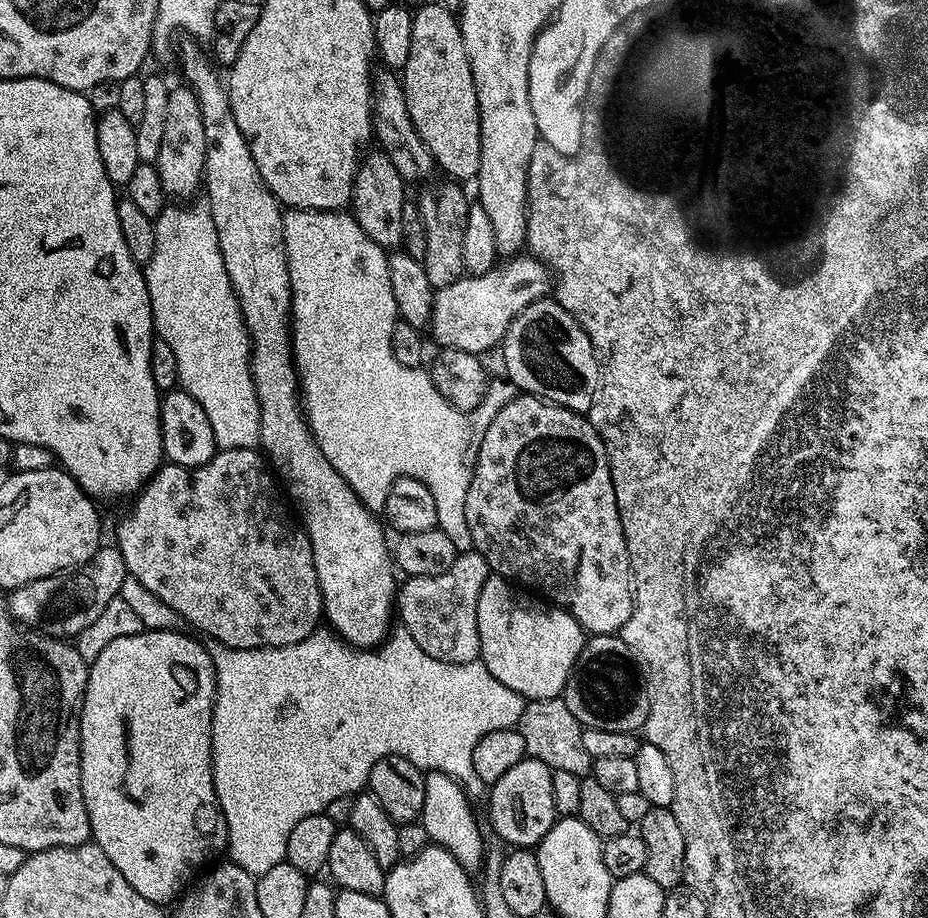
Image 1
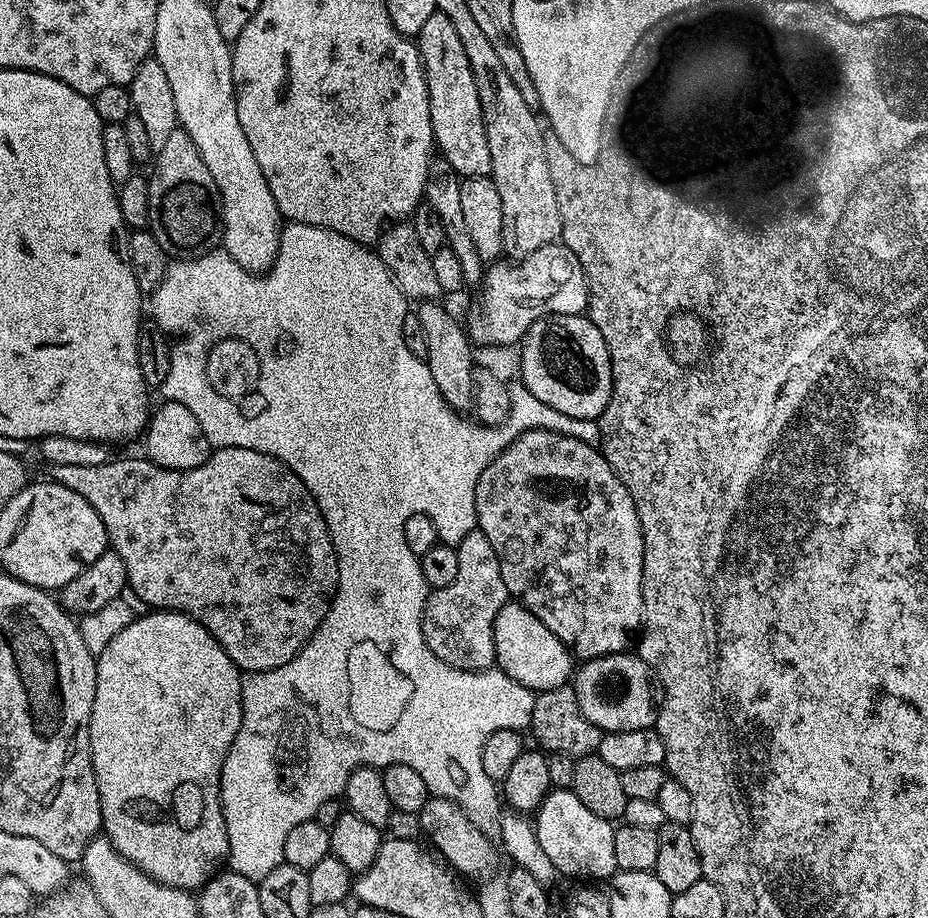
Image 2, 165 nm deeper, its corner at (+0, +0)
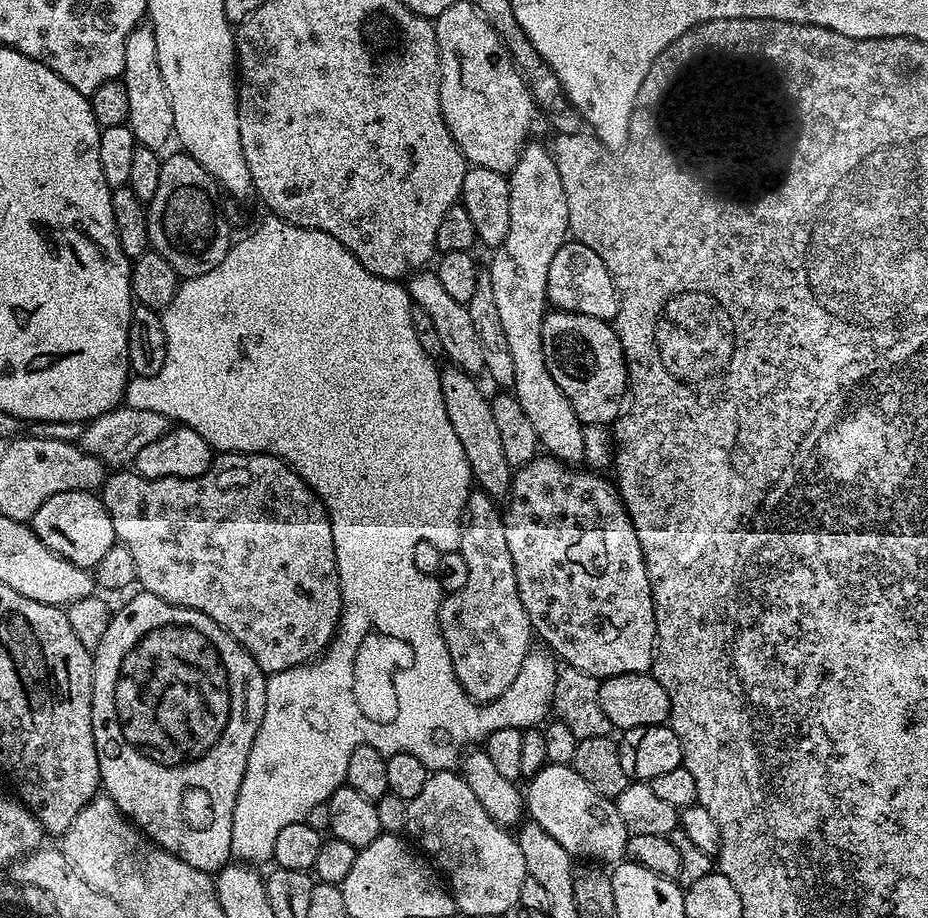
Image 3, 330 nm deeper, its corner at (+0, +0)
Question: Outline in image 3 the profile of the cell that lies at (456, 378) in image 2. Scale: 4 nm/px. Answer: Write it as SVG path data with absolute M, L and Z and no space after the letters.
M455 366L445 367L441 371L440 385L446 418L450 418L450 426L454 426L454 434L458 434L462 450L466 450L466 462L470 462L475 487L493 498L504 498L512 485L514 468L506 462L502 438L498 434L498 425L494 422L489 397L484 397L483 390L472 380L475 379L469 373Z

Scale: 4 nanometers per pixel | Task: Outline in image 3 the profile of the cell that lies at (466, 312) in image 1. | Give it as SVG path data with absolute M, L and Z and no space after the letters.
M566 242L554 254L548 275L548 304L561 312L577 312L593 316L596 320L615 321L620 299L616 293L616 282L610 278L608 264L582 242Z

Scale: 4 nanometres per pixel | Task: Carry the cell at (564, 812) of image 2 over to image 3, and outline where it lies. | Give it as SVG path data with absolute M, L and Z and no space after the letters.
M547 763L527 784L526 812L531 823L542 826L542 830L546 830L550 838L555 838L562 845L562 850L569 852L577 861L599 862L604 866L615 866L625 859L624 851L630 833L618 814L615 799L598 794L598 790L594 790L594 786L590 786L590 782L582 778L582 774L578 774L567 764Z

